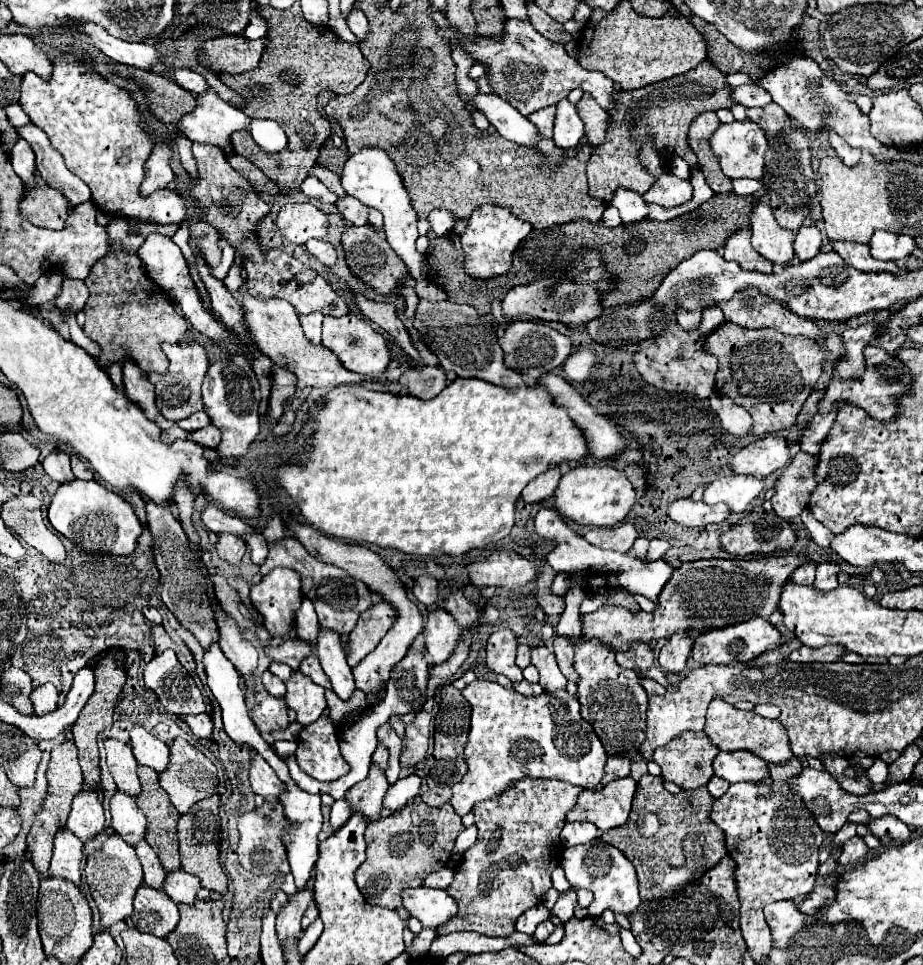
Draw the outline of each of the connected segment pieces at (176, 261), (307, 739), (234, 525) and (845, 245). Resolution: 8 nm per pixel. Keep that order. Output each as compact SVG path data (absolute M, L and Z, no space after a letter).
M157 232L149 234L149 236L145 238L145 242L143 242L143 246L137 250L137 256L141 258L141 262L143 262L145 270L147 270L147 274L149 274L151 278L155 278L155 282L157 282L163 290L173 292L177 306L181 306L183 318L185 318L195 330L199 330L201 334L209 336L211 340L223 340L229 352L239 352L239 348L233 346L233 342L229 340L227 330L223 330L223 324L217 322L217 320L203 308L203 302L201 302L199 292L197 292L197 288L195 288L195 282L193 282L191 276L189 276L187 262L185 262L185 258L183 258L179 246L177 246L171 238L163 236L163 234L157 234Z
M319 718L299 732L297 762L311 778L331 782L349 772L349 764L339 752L337 732L337 726L329 718Z
M209 504L209 506L203 508L201 520L203 520L203 524L205 524L211 532L215 532L215 534L231 532L231 534L235 534L235 536L241 536L243 532L249 532L249 534L259 532L259 530L251 530L245 520L241 520L241 518L237 518L237 516L233 516L233 514L227 514L225 510L221 510L221 508L215 506L215 504Z
M831 242L833 250L853 268L863 272L891 272L901 274L901 270L893 262L881 262L871 258L867 244L855 244L855 242Z

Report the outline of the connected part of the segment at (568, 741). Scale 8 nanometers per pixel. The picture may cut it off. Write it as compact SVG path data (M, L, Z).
M475 680L461 692L471 704L471 728L469 728L469 742L465 744L465 762L467 772L461 782L453 784L451 806L459 816L465 816L475 802L497 798L509 784L529 776L529 778L557 778L571 782L575 786L595 790L603 778L603 766L607 760L607 752L593 732L591 724L579 716L579 700L571 696L567 690L557 692L543 692L539 696L523 696L513 688L503 688L493 680Z

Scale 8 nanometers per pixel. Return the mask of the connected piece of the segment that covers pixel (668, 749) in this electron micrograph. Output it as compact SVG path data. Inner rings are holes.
M683 732L679 736L675 736L667 746L661 746L659 750L655 750L653 760L661 766L663 770L663 778L675 782L679 788L691 790L691 788L699 788L703 784L707 784L713 776L713 758L719 754L719 750L715 750L711 746L711 742L707 742L707 734L703 732Z

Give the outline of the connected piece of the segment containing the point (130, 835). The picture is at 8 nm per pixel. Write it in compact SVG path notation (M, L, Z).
M117 790L117 792L111 796L109 812L111 812L111 826L113 826L113 830L115 830L127 844L133 846L133 844L139 842L141 838L145 838L147 822L145 822L143 812L137 808L133 796Z

